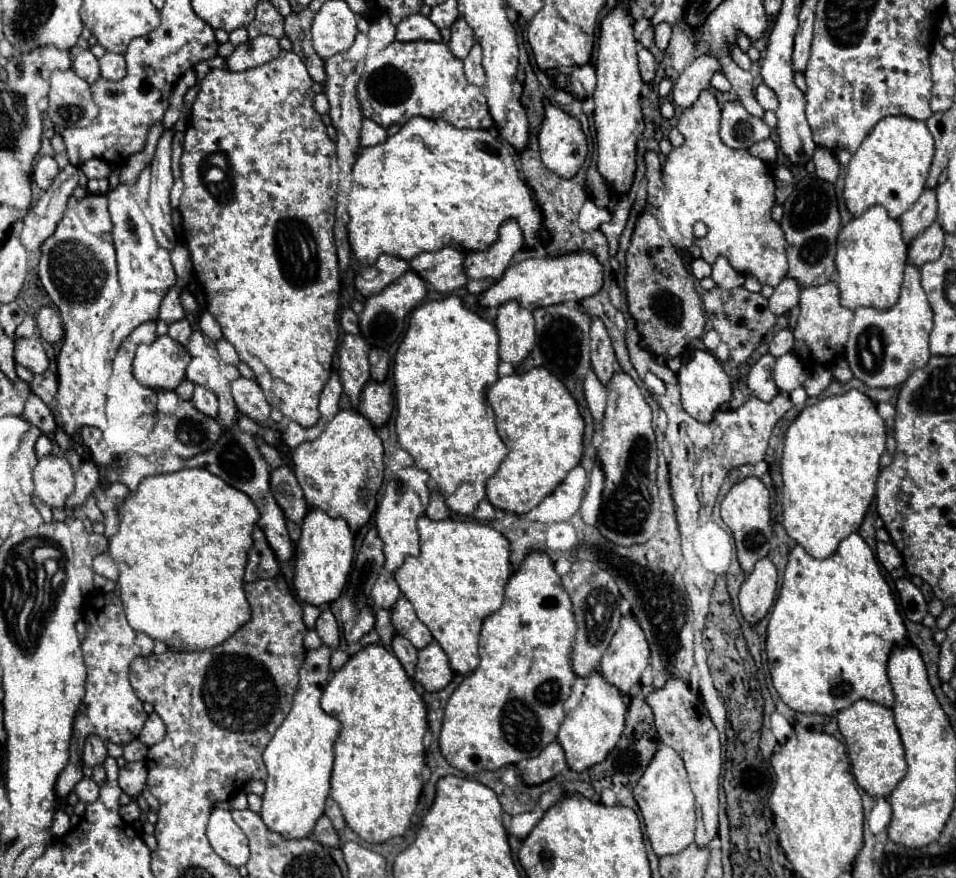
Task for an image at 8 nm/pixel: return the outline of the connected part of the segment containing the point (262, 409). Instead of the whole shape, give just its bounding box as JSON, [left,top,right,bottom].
[231,378,271,422]

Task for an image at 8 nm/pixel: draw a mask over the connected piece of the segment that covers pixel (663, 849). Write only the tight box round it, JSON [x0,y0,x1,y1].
[633,744,695,856]

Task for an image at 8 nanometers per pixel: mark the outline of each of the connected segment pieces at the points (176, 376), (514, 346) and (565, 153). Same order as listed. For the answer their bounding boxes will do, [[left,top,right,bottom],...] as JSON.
[[133,336,191,390],[495,302,535,364],[539,100,587,178]]

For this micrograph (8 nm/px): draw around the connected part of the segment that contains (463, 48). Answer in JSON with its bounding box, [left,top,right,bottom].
[449,18,475,60]

